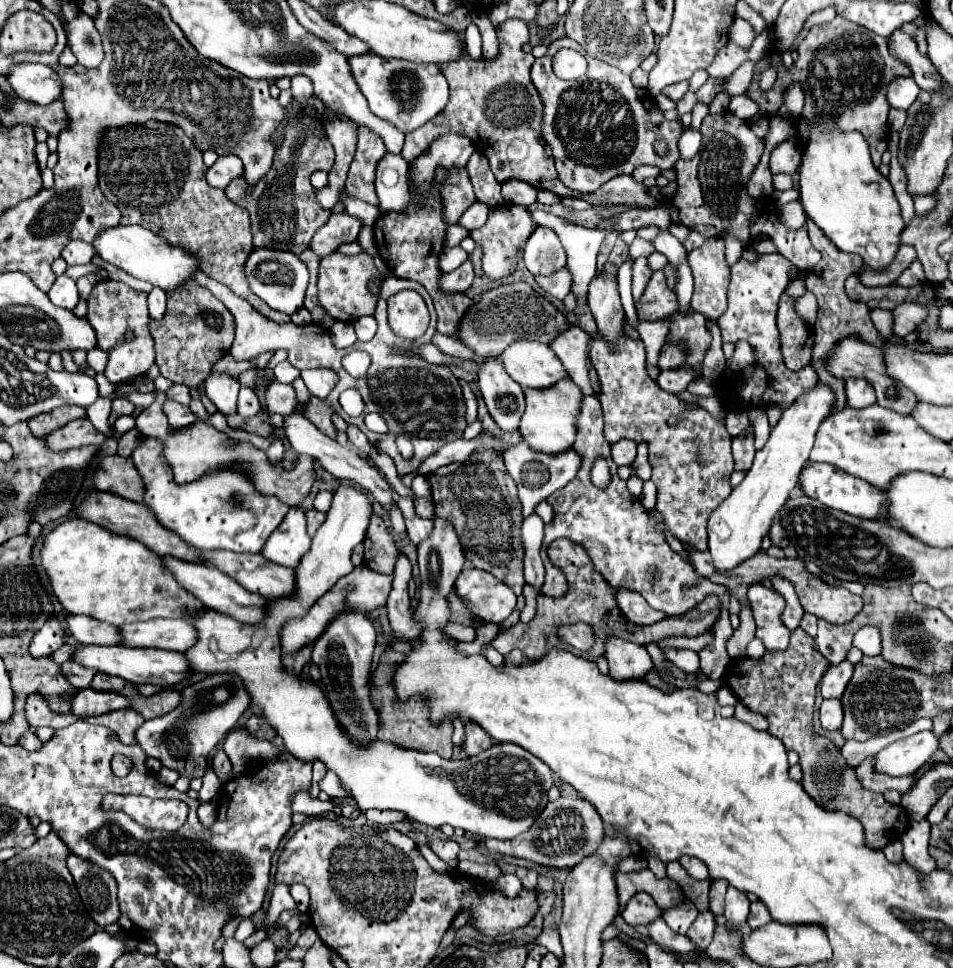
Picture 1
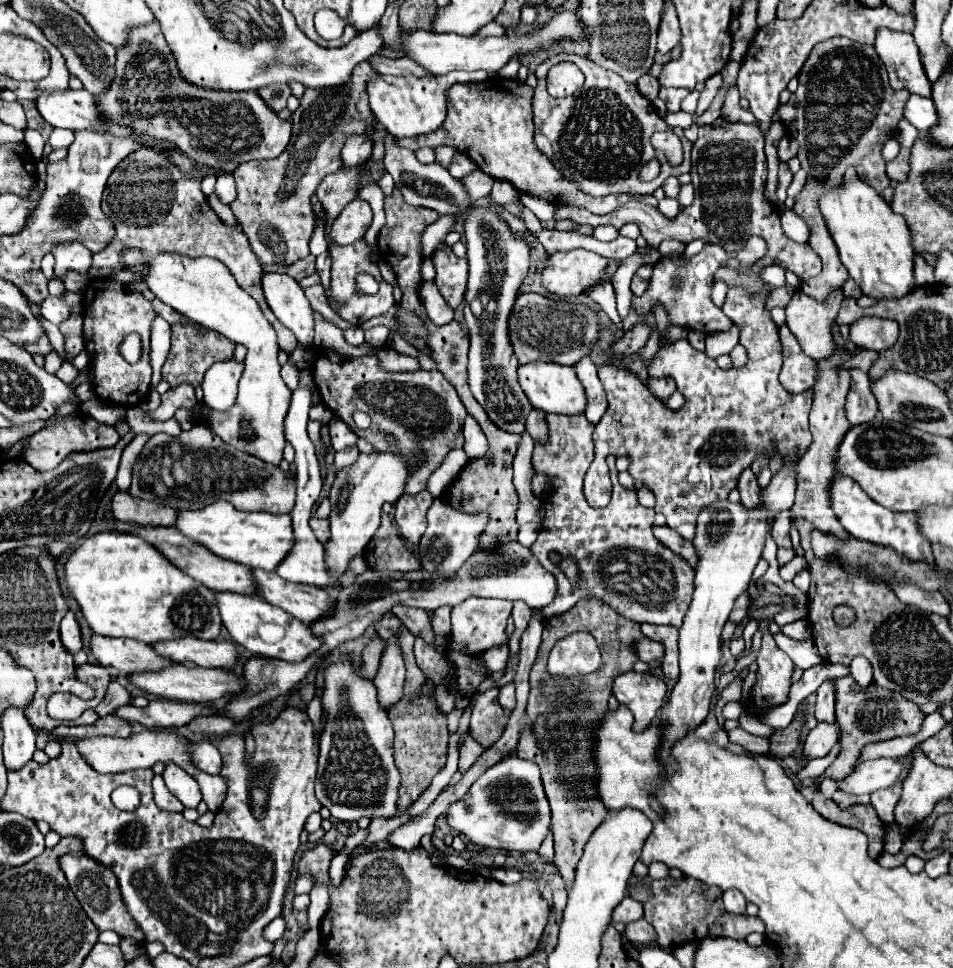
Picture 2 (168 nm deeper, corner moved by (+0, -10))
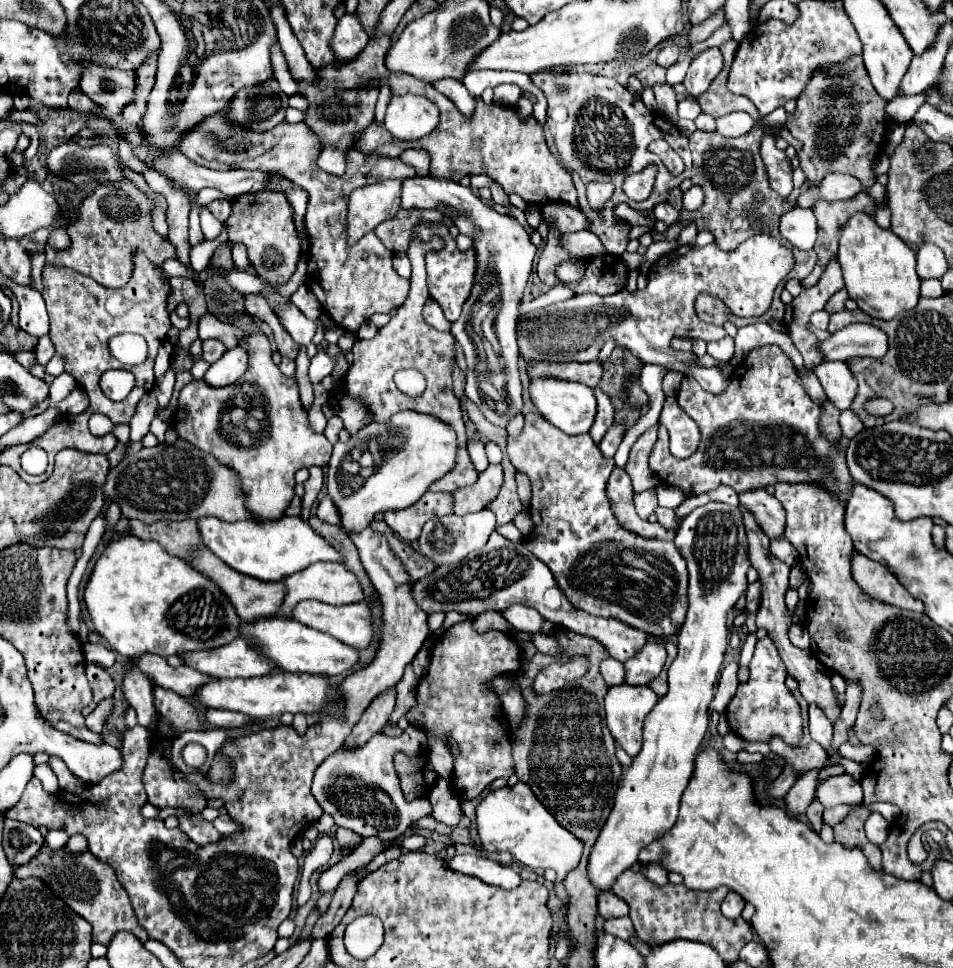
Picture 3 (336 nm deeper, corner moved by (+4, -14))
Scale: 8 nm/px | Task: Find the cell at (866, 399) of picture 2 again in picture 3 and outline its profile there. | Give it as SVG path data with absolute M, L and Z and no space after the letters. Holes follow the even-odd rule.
M848 408L848 410L844 410L844 412L840 414L840 428L842 428L842 434L850 440L852 436L856 436L856 434L864 428L864 424L862 424L862 420L858 418L858 414L856 414L852 408Z

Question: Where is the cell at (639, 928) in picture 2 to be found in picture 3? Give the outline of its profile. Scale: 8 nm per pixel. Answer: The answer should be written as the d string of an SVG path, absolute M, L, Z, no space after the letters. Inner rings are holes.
M628 916L614 918L614 920L606 920L604 922L604 930L608 934L614 934L614 936L624 938L624 940L630 940L634 936L634 926L632 926L632 920Z

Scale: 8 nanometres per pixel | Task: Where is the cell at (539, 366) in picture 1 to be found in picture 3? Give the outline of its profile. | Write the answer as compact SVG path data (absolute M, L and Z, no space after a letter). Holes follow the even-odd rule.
M532 378L530 380L530 400L548 422L552 422L556 428L568 434L588 432L596 416L594 392L592 388L580 382L570 382L570 380L560 380L560 378Z

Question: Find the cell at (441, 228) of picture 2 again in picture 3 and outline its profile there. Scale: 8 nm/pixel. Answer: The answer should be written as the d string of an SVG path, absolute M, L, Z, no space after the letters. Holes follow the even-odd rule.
M412 238L410 246L408 246L408 258L411 263L410 292L406 302L396 311L396 316L378 330L378 334L372 340L356 340L354 342L354 360L350 370L346 372L346 376L340 382L340 394L342 396L350 396L358 402L364 404L364 408L370 414L370 422L382 422L388 424L390 418L396 412L402 410L414 410L420 414L428 414L434 416L438 420L442 420L444 424L448 424L450 428L454 428L456 436L458 436L458 454L456 454L456 464L454 468L438 478L436 482L432 482L432 486L428 490L442 490L442 492L454 492L462 486L474 484L478 478L476 468L472 466L468 452L466 452L466 430L464 430L464 418L462 418L462 406L458 402L458 398L452 392L452 378L450 378L450 364L454 360L454 338L450 332L438 332L434 328L428 328L428 324L424 324L424 318L418 310L422 310L426 298L428 298L428 288L426 288L426 268L424 268L424 258L426 258L426 250L428 246L420 240L420 238ZM406 368L414 368L418 372L424 374L426 378L426 390L422 396L418 398L410 398L404 392L400 392L394 384L394 374L398 370L406 370Z

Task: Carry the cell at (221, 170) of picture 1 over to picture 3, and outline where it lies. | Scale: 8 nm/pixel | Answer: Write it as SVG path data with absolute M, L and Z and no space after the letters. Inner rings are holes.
M214 200L214 202L210 202L208 204L208 210L220 220L220 222L224 222L228 216L230 216L230 200Z

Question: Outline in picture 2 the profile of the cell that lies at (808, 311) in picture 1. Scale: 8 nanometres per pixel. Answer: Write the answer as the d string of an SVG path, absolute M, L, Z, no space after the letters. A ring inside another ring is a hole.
M838 288L836 292L832 292L832 296L828 296L828 300L818 302L812 300L808 294L796 290L792 300L786 306L786 324L790 328L790 332L796 336L796 340L800 342L800 348L804 350L806 356L810 356L812 360L826 360L836 352L834 340L832 340L832 332L830 332L830 324L836 320L838 308L842 304L844 296L842 296L842 288Z

